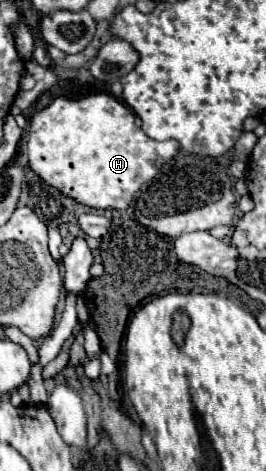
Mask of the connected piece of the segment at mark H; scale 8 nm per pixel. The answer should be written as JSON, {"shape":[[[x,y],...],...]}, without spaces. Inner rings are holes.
{"shape":[[[97,93],[83,99],[67,99],[57,97],[49,107],[37,111],[31,117],[29,131],[27,131],[27,153],[29,153],[29,167],[51,187],[59,189],[63,195],[75,199],[81,205],[93,209],[127,209],[137,189],[153,179],[157,171],[177,155],[179,143],[169,141],[155,141],[143,133],[141,127],[135,125],[135,115],[129,107],[117,101],[113,95]]]}

